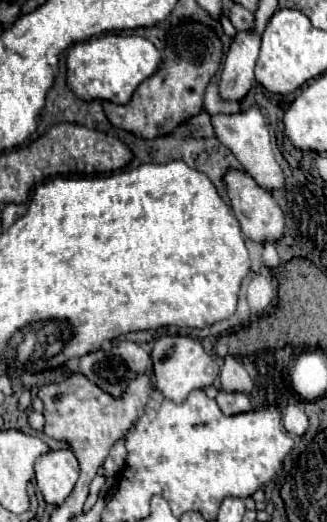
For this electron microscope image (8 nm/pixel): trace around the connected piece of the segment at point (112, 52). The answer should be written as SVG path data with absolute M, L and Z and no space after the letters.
M101 35L91 41L75 43L67 51L67 87L81 101L111 101L117 105L127 105L137 85L153 75L159 63L159 51L143 37Z

